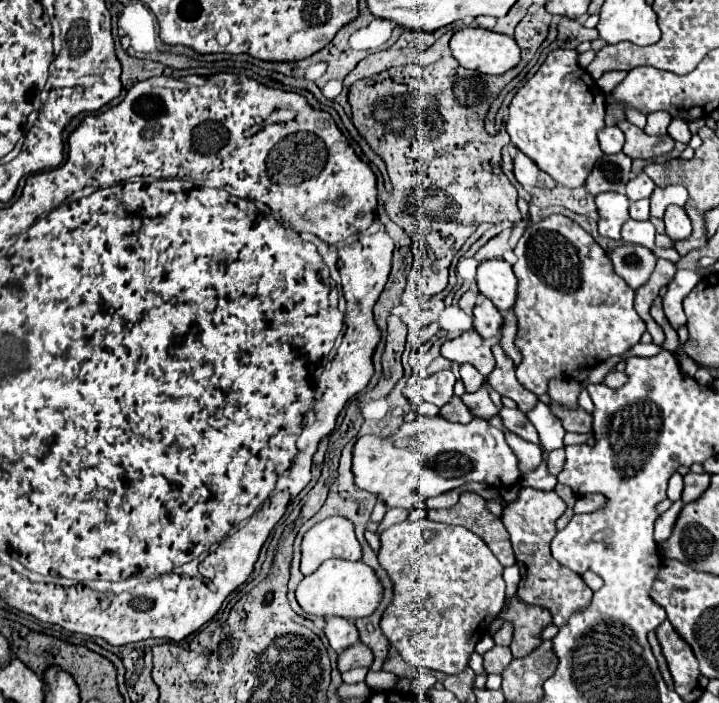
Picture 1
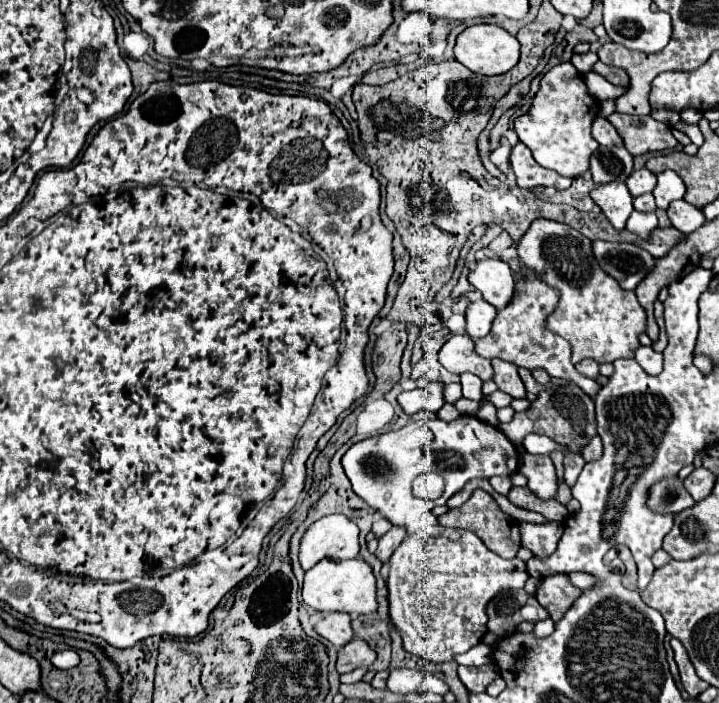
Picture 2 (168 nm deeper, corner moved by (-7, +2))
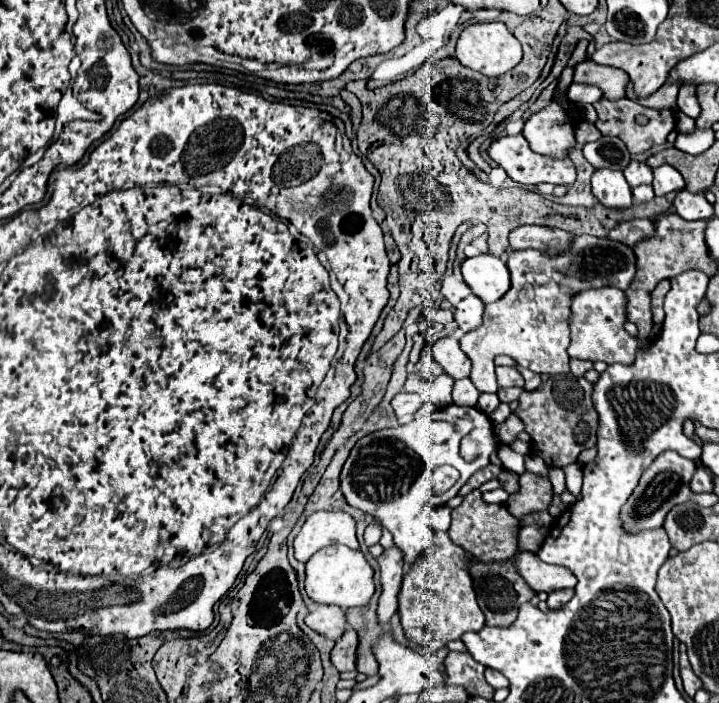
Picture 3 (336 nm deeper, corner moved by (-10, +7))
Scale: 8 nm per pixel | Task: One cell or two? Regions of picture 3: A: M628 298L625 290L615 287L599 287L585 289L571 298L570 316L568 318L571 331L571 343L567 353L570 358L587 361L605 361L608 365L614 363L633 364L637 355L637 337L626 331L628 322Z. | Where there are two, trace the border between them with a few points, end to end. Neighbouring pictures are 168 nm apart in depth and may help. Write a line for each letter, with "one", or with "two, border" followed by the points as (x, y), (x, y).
A: one

